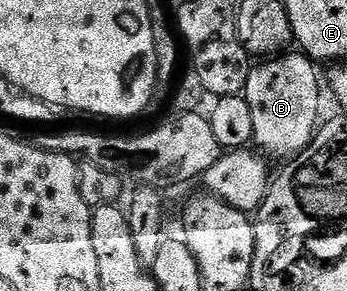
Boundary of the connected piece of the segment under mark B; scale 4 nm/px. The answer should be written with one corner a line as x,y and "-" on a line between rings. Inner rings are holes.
301,52
290,53
253,65
248,84
242,93
250,108
255,145
258,144
258,148
269,157
282,158
281,160
289,159
309,146
316,133
316,122
320,114
317,65

